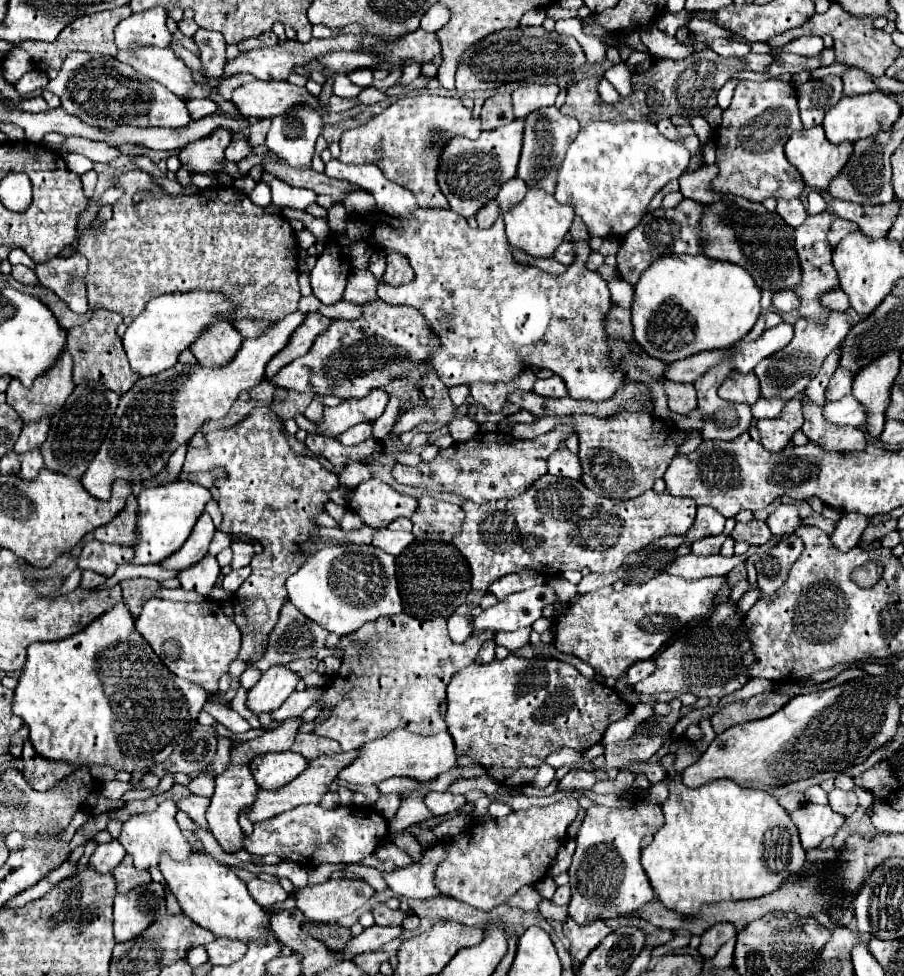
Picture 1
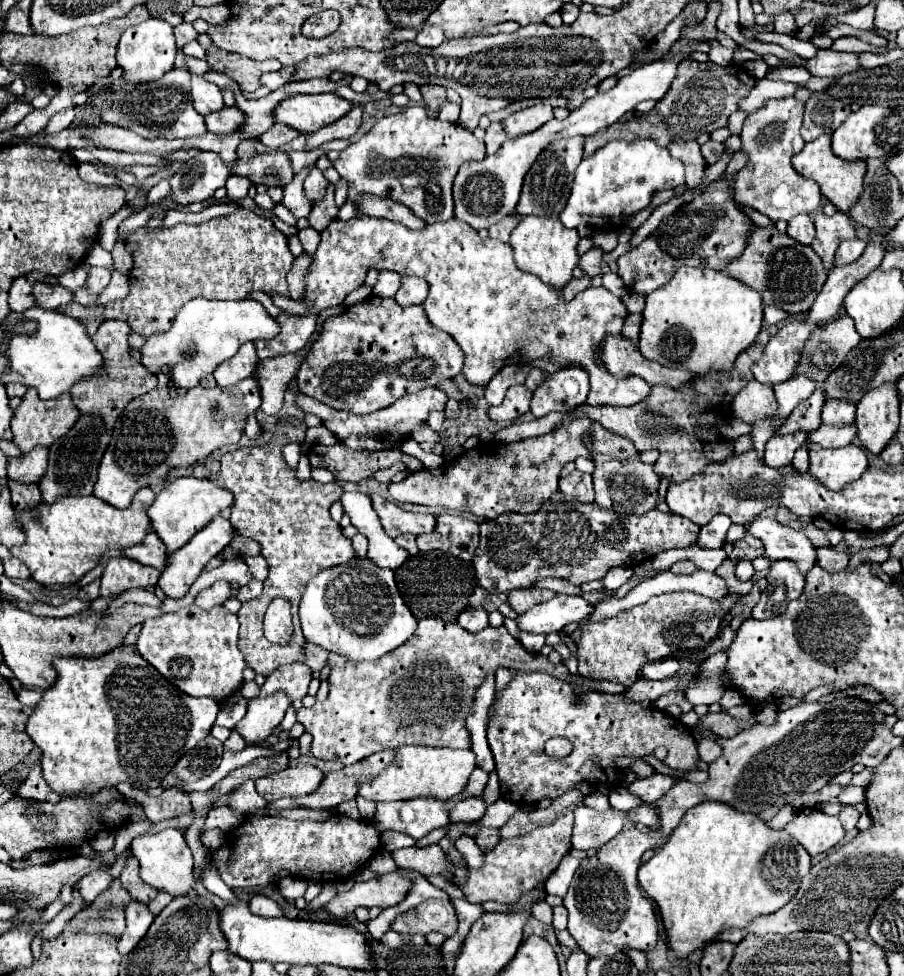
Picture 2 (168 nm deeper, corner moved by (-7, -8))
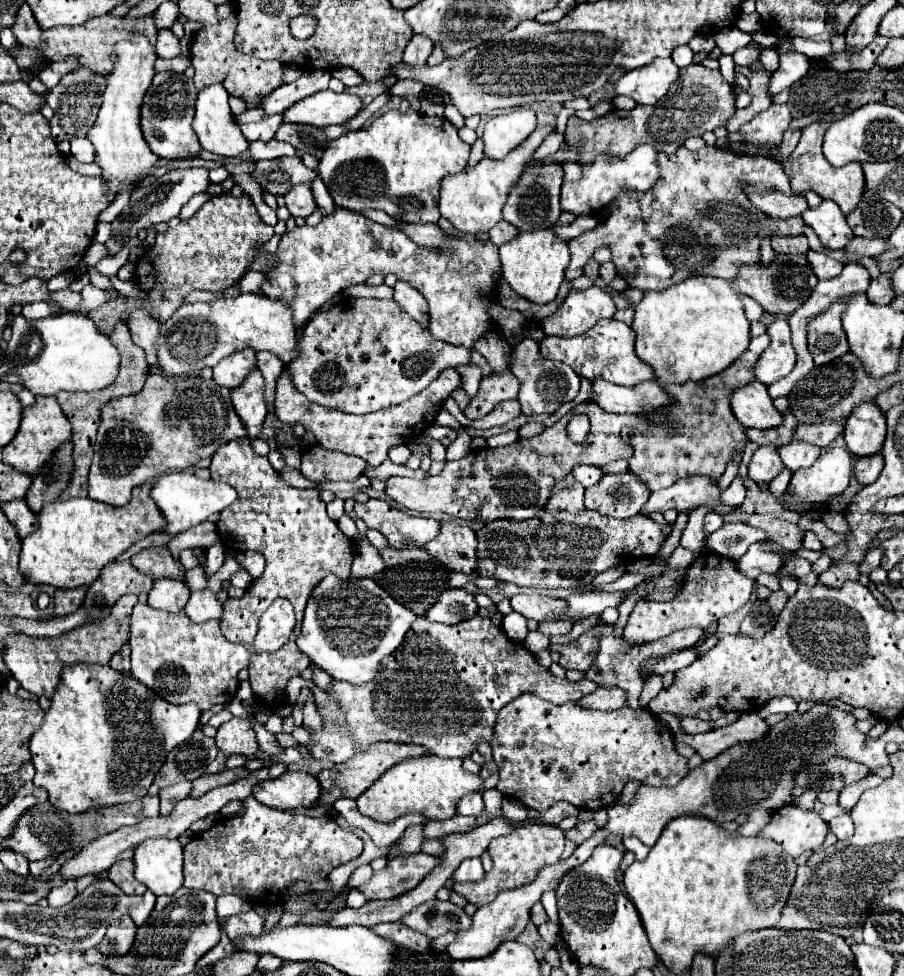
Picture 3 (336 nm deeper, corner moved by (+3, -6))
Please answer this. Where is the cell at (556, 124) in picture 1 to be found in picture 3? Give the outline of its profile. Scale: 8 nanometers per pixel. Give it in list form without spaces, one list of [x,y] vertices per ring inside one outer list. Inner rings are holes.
[[[538,162],[524,170],[518,184],[508,194],[506,206],[504,206],[504,220],[516,226],[518,230],[538,230],[538,228],[550,228],[556,224],[560,210],[560,186],[564,180],[564,170],[560,162]]]

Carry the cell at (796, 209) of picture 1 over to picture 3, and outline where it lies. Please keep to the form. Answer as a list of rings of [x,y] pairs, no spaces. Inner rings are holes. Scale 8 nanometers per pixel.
[[[774,234],[772,236],[772,248],[780,254],[806,254],[808,252],[808,240],[804,234],[798,234],[798,236]]]

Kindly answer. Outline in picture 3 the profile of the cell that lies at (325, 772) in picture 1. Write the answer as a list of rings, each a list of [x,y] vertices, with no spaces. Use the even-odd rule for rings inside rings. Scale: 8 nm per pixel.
[[[400,742],[370,744],[366,750],[352,756],[350,760],[336,764],[332,766],[332,770],[324,770],[318,774],[318,782],[320,782],[318,804],[332,804],[338,798],[358,798],[368,786],[372,786],[372,782],[378,780],[378,776],[384,774],[384,770],[388,770],[396,762],[402,762],[412,756],[422,756],[422,754],[428,754],[428,750],[422,750],[422,746],[410,746],[410,744],[400,744]]]

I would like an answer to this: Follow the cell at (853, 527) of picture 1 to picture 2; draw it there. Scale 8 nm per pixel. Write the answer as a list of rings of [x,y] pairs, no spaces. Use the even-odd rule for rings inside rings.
[[[818,548],[818,562],[822,568],[826,568],[826,572],[840,572],[848,566],[848,554],[838,554],[832,548]]]

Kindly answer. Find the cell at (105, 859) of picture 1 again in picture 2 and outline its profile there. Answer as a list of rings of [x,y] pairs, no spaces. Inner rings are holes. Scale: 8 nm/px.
[[[96,870],[96,872],[80,878],[76,882],[76,886],[78,886],[78,892],[80,892],[84,904],[90,904],[100,892],[104,892],[110,886],[110,882],[112,882],[112,876],[108,870]]]

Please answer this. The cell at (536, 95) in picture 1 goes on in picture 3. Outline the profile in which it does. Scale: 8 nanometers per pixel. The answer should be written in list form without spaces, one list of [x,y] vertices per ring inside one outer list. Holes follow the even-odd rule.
[[[520,108],[510,114],[492,116],[484,128],[484,156],[504,158],[512,148],[524,142],[536,128],[536,112]]]

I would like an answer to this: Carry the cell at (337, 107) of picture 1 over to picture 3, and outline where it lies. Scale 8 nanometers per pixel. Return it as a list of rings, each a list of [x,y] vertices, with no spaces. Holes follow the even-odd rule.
[[[324,90],[298,100],[282,116],[284,116],[284,122],[324,128],[330,124],[344,124],[360,108],[362,108],[362,102],[358,96],[352,96],[348,92],[336,94],[332,90]]]

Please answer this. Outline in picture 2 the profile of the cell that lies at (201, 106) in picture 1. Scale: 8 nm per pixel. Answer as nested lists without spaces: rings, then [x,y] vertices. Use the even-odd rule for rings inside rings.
[[[224,108],[220,112],[212,112],[210,116],[206,116],[206,126],[210,132],[214,134],[230,134],[238,128],[242,128],[246,116],[236,108]]]

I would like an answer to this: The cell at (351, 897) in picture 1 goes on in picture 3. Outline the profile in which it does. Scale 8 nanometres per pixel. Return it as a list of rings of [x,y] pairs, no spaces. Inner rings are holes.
[[[422,852],[412,856],[396,856],[388,860],[384,870],[376,870],[368,882],[358,886],[358,890],[366,896],[366,900],[396,898],[418,886],[418,882],[422,882],[422,878],[436,864],[438,864],[436,856]]]

